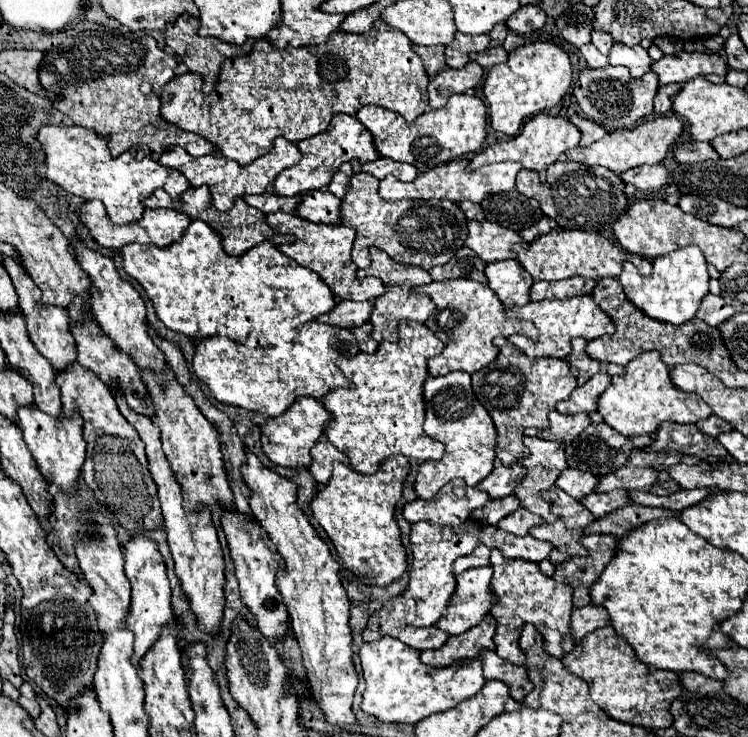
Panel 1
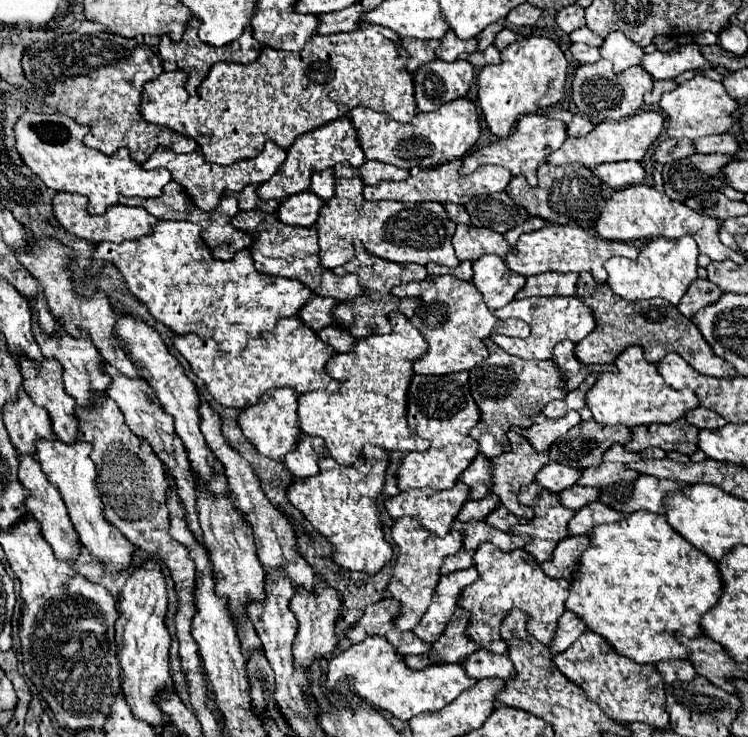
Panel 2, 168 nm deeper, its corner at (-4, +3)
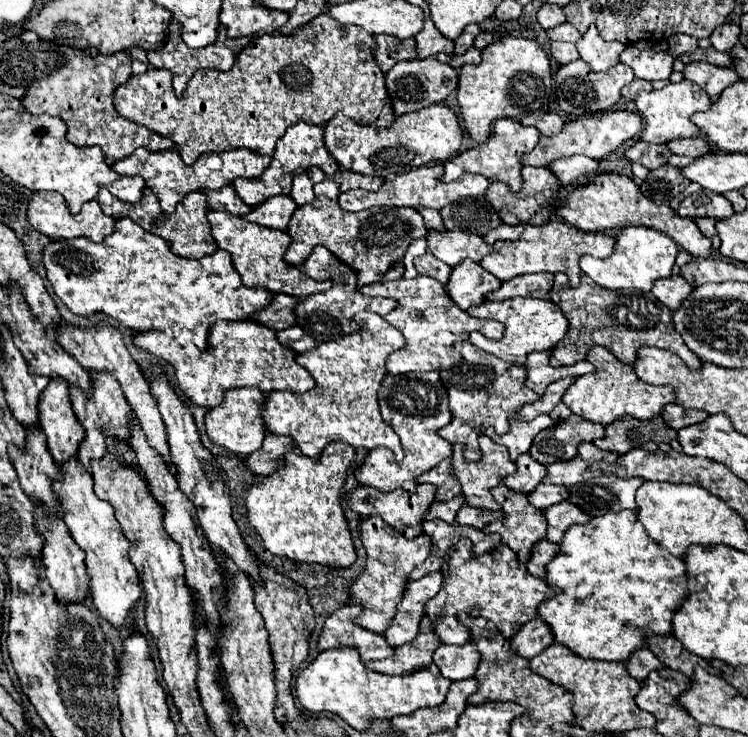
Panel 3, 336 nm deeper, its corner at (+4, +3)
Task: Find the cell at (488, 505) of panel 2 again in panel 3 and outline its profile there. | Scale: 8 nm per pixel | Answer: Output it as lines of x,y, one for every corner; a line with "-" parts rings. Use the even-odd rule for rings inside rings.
460,495
460,499
450,499
450,501
442,501
442,503
432,503
432,507
428,507
424,519
442,519
446,523
454,523
454,517
458,513
458,509
464,505
464,497

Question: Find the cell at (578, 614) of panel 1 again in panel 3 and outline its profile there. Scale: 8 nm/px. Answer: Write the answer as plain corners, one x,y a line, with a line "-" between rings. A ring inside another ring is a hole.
532,619
532,621
524,623
524,627
520,627
520,631
516,631
516,635
512,635
510,647
520,657
532,659
538,653
542,653
552,641
554,639
552,639
550,627
546,627
546,623
542,619

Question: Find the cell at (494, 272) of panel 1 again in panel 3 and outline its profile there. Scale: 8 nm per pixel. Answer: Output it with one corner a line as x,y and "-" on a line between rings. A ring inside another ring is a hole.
464,259
456,267
452,267
452,275
444,287
452,301
466,311
482,303
486,293
496,291
500,287
500,281
490,275
480,263

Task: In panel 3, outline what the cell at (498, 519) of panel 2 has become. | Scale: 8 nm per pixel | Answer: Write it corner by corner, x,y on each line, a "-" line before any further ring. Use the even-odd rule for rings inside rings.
470,505
460,507
460,511
456,515
458,525
470,525
470,527
476,527
476,529
482,529
484,525
488,525
494,519
496,519
494,511
484,511
480,507
470,507

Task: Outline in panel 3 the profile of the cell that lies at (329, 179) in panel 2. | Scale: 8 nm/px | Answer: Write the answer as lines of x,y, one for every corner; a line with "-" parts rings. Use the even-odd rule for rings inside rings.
306,173
302,175
296,175
296,179
292,181
292,191
290,191
290,197
294,199
296,205
304,205
304,203
312,203
314,199
314,191
312,191
312,181

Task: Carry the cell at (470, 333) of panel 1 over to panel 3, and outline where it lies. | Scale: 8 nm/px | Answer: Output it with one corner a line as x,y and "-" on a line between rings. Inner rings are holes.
414,277
414,279
396,279
396,281
380,281
372,285
364,285
360,293
371,297
381,296
396,299
398,307
384,316
406,339
406,345
400,351
394,351
388,357
388,373
400,375
410,371
440,371
456,365
460,361
460,353
454,349
456,341
466,341
470,331
478,331
482,321
462,311
446,293
444,285
430,277

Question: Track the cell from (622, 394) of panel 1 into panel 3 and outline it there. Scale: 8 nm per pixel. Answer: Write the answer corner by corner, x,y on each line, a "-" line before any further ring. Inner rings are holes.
592,347
588,351
588,363
596,367
596,373
582,375
578,377
568,391
564,391
562,403
568,405
568,409
574,415
580,415
588,421
600,423
600,425
610,425
614,419
630,415
636,419
650,419
660,415
662,407
674,401
674,391
668,385
648,385
640,381
630,365
620,363
608,349
604,347

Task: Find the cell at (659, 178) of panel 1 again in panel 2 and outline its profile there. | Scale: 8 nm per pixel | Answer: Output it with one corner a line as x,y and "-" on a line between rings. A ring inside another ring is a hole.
640,161
602,163
594,169
594,175
600,177
606,185
610,185
614,189
624,189
628,185
642,183
646,179
646,169

